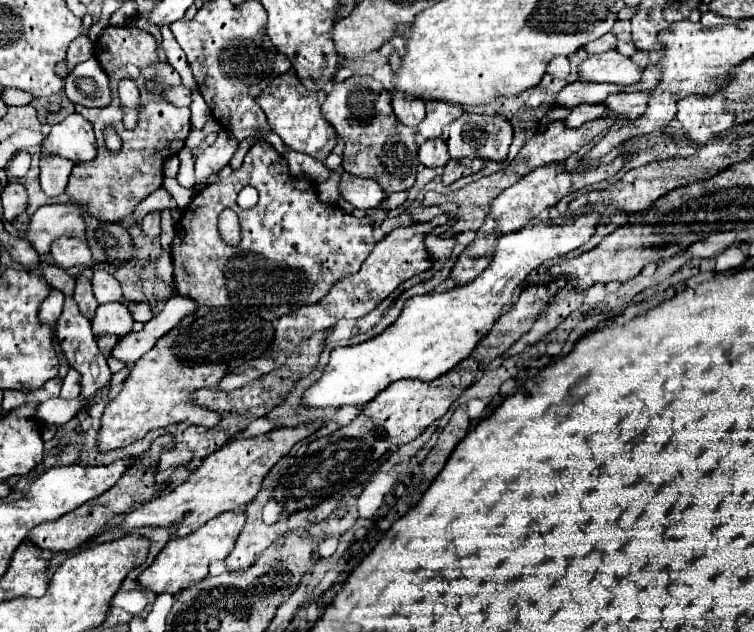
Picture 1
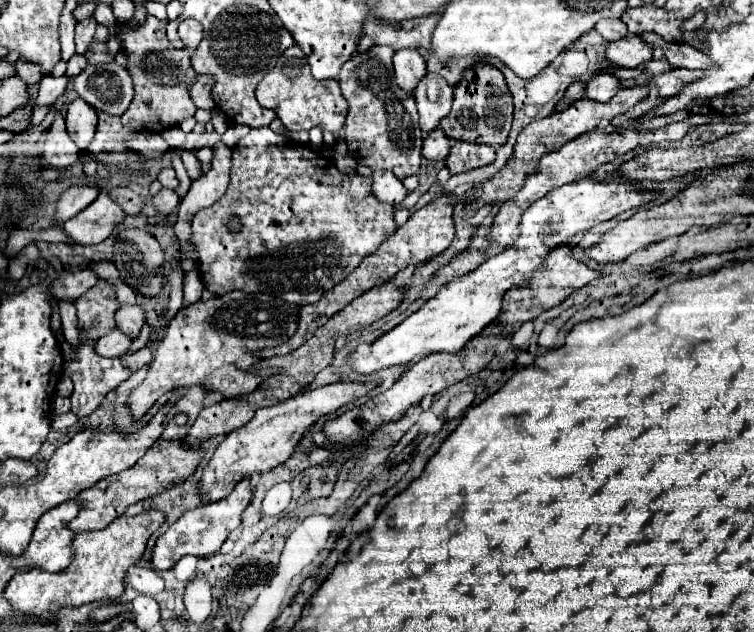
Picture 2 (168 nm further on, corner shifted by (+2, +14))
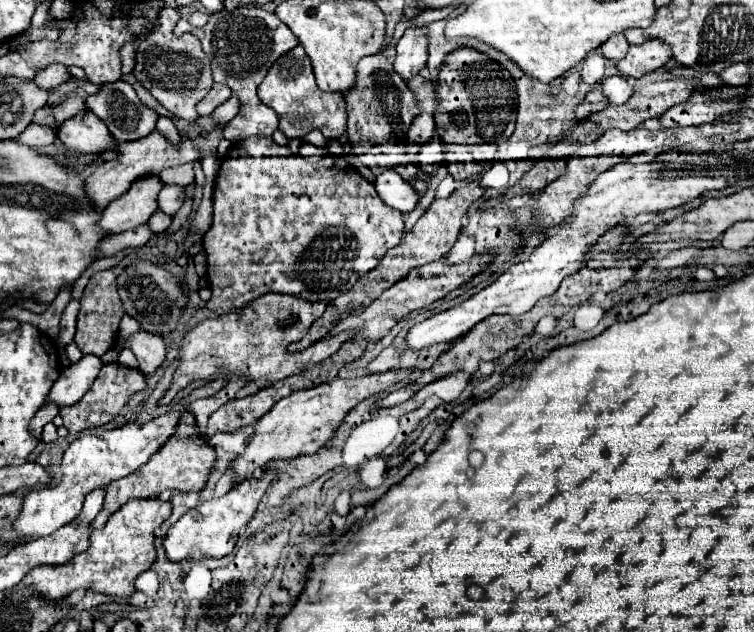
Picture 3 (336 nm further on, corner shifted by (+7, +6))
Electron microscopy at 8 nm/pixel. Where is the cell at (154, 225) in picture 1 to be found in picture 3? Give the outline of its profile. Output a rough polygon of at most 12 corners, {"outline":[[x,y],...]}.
{"outline":[[164,186],[158,208],[174,216],[184,202],[184,188]]}

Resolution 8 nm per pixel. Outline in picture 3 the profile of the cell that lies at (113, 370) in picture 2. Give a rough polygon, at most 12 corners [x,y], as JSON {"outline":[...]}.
{"outline":[[108,364],[80,402],[60,408],[70,434],[104,426],[144,390],[140,370]]}

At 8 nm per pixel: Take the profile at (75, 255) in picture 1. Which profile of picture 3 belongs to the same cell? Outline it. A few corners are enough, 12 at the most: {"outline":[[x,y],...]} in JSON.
{"outline":[[158,176],[138,178],[100,212],[106,236],[146,224],[158,208]]}

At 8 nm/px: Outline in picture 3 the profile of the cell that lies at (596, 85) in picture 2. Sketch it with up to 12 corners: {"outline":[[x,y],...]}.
{"outline":[[604,78],[602,94],[610,104],[624,104],[634,92],[628,78]]}

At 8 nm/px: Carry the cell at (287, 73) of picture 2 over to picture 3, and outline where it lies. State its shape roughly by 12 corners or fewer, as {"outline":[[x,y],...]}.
{"outline":[[302,46],[272,64],[258,98],[290,140],[346,130],[344,94],[322,92]]}

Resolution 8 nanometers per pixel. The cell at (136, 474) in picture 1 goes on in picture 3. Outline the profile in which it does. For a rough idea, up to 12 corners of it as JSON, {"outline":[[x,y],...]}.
{"outline":[[184,412],[144,466],[104,488],[100,530],[128,500],[198,492],[214,448]]}

